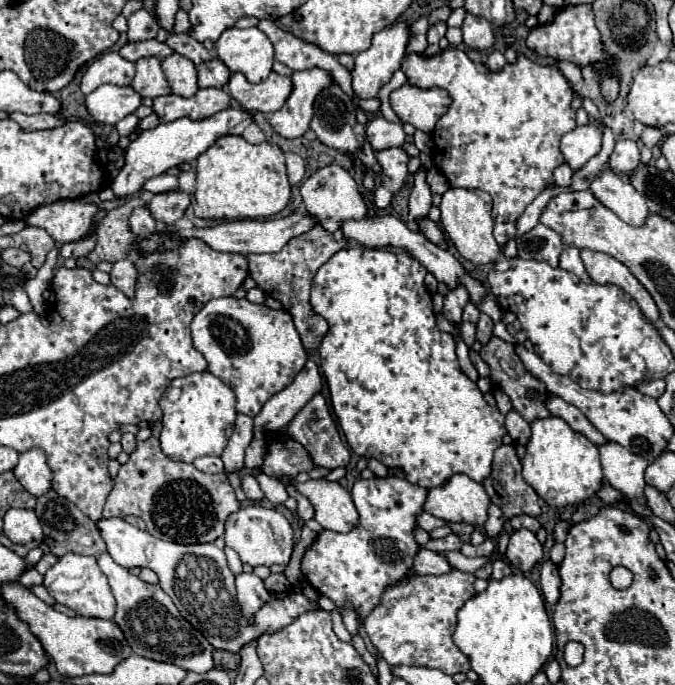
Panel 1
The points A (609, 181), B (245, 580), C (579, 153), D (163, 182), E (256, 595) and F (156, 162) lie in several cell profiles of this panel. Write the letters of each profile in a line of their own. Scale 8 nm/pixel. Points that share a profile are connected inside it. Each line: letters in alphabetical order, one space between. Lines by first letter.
A
B E
C
D
F

